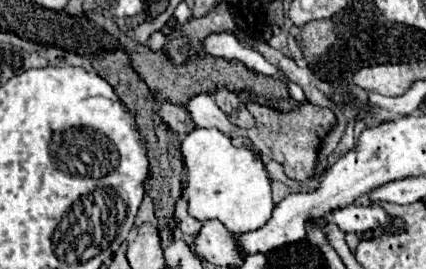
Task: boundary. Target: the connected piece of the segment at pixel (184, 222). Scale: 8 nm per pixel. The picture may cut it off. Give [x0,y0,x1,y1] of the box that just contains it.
[175,196,203,238]

